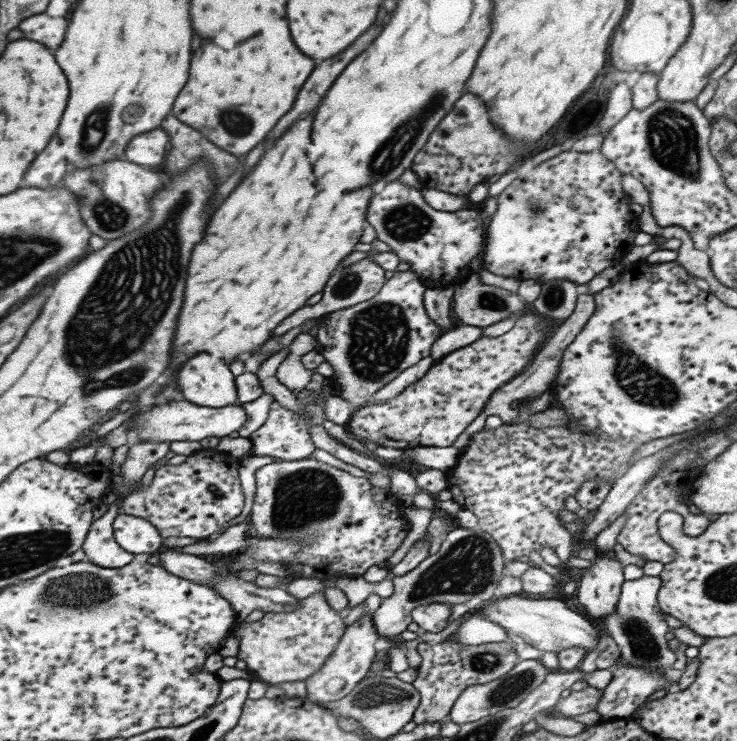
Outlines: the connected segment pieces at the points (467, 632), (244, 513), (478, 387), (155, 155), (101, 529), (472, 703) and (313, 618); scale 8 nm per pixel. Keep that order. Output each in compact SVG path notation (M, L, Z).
M471 614L452 633L455 642L463 646L475 646L475 644L487 644L487 642L502 642L507 636L505 631L497 624L485 620L483 616Z
M249 454L245 459L240 461L239 468L237 468L237 476L239 477L239 485L241 486L245 500L243 500L243 508L241 508L238 516L228 521L230 526L246 521L250 515L255 492L255 470L265 464L276 461L276 459L273 456L255 456L255 454Z
M527 310L516 318L514 326L505 334L493 338L480 336L475 342L433 361L425 376L391 400L376 404L367 402L352 410L345 428L355 438L373 441L377 447L403 450L451 446L481 412L489 396L519 375L531 362L535 350L545 342L545 334L551 334L553 328L547 320Z
M151 130L143 132L141 136L135 136L131 142L127 142L125 148L125 158L133 164L150 168L159 166L163 162L163 157L168 148L169 139L163 130Z
M115 488L112 490L117 495L115 502L107 505L103 516L91 522L81 545L85 560L101 568L121 568L133 561L133 555L125 552L113 539L112 523L119 514L124 494Z
M538 659L518 660L513 668L503 676L491 679L485 684L476 684L464 688L449 710L449 721L456 725L473 723L482 720L483 717L495 715L500 710L506 708L515 708L526 696L528 692L537 688L539 683L543 682L547 670Z
M324 591L315 592L307 598L297 600L297 608L293 612L265 612L260 620L246 623L241 620L233 637L239 637L239 648L235 657L243 660L247 671L261 681L271 684L281 682L304 681L315 674L323 661L333 653L344 631L344 624L339 612L331 610L324 598Z

